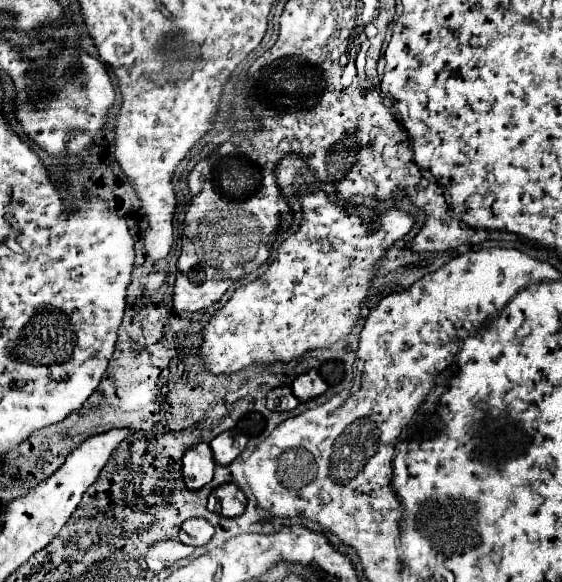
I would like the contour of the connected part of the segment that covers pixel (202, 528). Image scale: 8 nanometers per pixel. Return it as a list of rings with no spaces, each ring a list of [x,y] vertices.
[[[189,518],[181,524],[179,530],[179,540],[183,544],[191,544],[191,546],[205,546],[213,536],[213,528],[211,522],[205,518]]]

